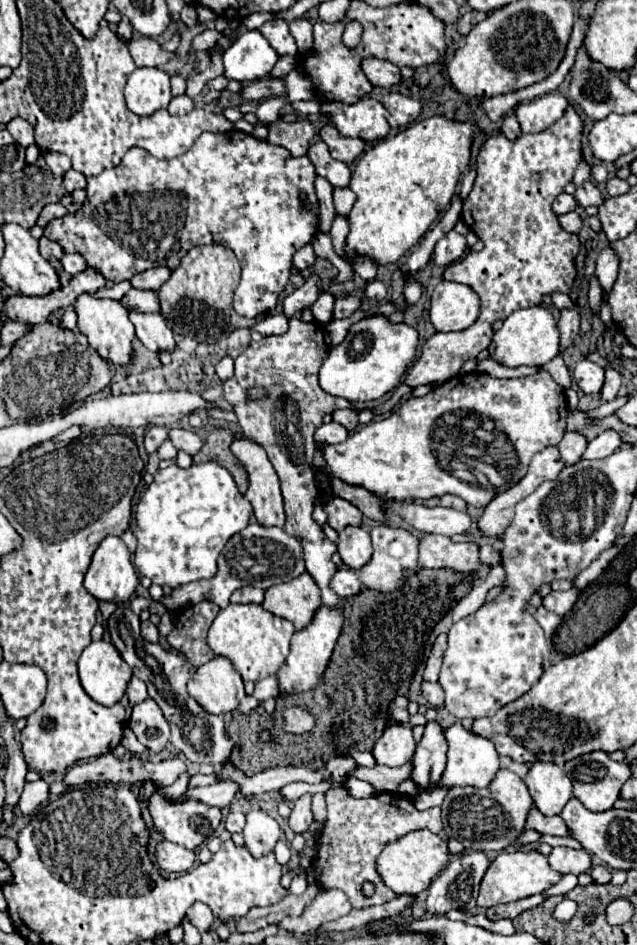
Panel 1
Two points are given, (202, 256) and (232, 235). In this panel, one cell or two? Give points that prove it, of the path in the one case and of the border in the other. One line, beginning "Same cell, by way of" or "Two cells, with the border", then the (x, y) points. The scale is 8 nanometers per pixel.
Two cells, with the border (172, 270), (175, 270), (180, 265), (182, 258), (192, 248), (213, 243), (222, 244), (222, 246), (230, 248), (240, 261), (241, 277), (239, 279)

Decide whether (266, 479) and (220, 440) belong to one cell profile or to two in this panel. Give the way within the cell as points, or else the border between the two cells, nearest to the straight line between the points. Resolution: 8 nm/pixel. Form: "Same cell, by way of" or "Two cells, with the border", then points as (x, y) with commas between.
Two cells, with the border (240, 433), (239, 437), (230, 444), (230, 450), (248, 473), (248, 489), (244, 495)

